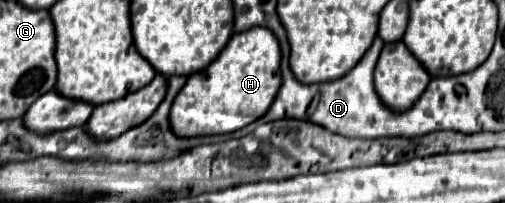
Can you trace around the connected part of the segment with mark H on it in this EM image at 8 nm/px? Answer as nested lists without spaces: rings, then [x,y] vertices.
[[[252,27],[232,35],[220,55],[200,73],[188,75],[170,107],[170,129],[176,137],[204,137],[238,131],[260,119],[280,87],[280,47],[272,31]]]

